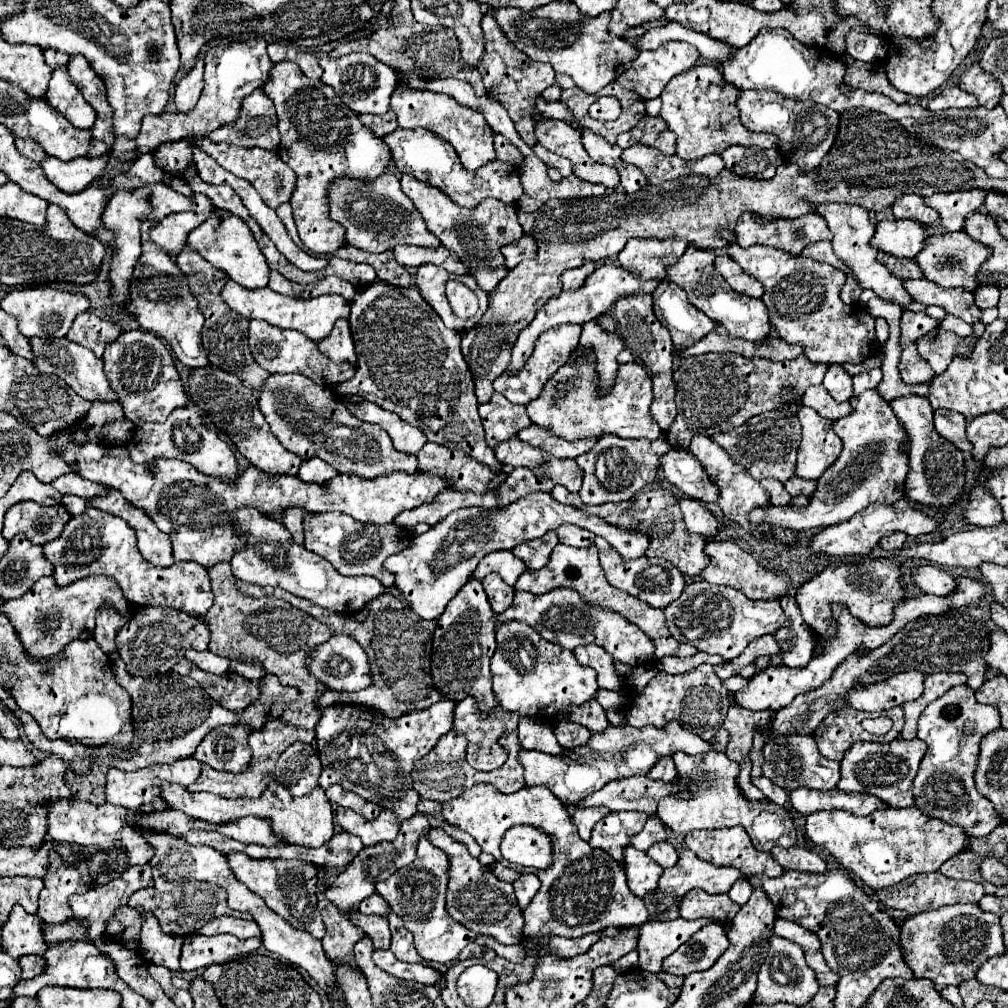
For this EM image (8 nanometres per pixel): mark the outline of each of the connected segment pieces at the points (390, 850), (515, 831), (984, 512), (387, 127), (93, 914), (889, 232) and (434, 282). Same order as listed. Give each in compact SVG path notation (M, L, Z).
M417 813L413 815L411 819L403 821L401 823L401 829L399 829L399 835L395 837L395 841L383 841L375 847L363 847L359 851L359 855L355 857L355 861L341 873L335 877L335 881L325 889L327 893L327 899L333 901L333 905L339 909L339 911L345 911L349 913L351 907L359 905L363 899L371 897L373 891L375 891L375 885L383 879L387 879L389 875L393 875L397 869L409 865L413 859L415 859L415 849L417 849L417 841L421 835L425 835L429 831L429 823L425 819L425 815Z
M517 825L509 829L501 843L501 853L507 861L525 867L545 869L551 865L551 841L541 829Z
M983 473L977 477L977 487L971 493L971 503L965 509L965 517L977 527L989 527L1003 521L999 503L983 489Z
M387 111L385 115L361 115L361 123L373 131L375 137L385 137L387 133L393 133L397 129L397 117L393 111Z
M139 865L139 867L129 867L125 873L121 873L117 879L105 883L105 885L97 885L93 889L89 889L83 895L71 895L69 897L69 905L73 911L73 919L75 921L85 921L87 923L87 939L89 941L97 941L103 935L103 925L107 925L107 917L111 917L111 913L115 913L115 909L127 905L129 897L141 889L141 887L149 887L153 885L151 879L151 867L149 865Z
M879 221L871 245L895 257L913 259L923 249L929 235L931 225L919 225L919 221Z
M431 263L419 267L419 271L415 275L415 285L421 289L423 299L435 309L435 313L443 319L443 323L449 329L463 331L463 329L469 329L467 327L467 321L457 319L451 313L451 307L449 307L447 297L445 297L445 283L451 281L451 279L457 279L457 281L465 283L469 289L475 289L477 291L477 283L475 283L473 277L469 277L469 275L453 275L453 273L447 273L443 267L431 265Z

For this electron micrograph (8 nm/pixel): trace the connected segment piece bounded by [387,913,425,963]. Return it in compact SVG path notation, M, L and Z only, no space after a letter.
M395 913L387 915L389 925L391 925L391 951L395 953L395 957L399 957L399 961L411 961L411 963L425 963L423 957L419 957L415 945L413 945L413 937L411 931L405 929L401 917L397 917Z

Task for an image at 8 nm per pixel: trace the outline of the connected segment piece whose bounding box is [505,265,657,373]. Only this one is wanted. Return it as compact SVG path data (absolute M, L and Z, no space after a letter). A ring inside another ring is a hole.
M599 267L595 269L587 279L585 279L585 285L575 289L575 291L563 291L559 297L551 297L551 301L547 301L547 305L543 305L543 309L539 309L539 313L535 315L535 319L519 331L519 337L517 341L513 343L513 349L511 349L511 361L507 365L507 371L505 373L519 373L519 369L525 365L527 357L531 355L533 351L533 345L535 341L539 339L539 335L551 327L557 327L557 325L563 325L563 323L577 323L577 325L583 325L603 313L607 313L611 307L615 307L615 301L619 297L629 297L629 295L637 295L637 293L653 293L657 287L657 281L645 281L645 279L639 279L635 277L633 273L621 269L621 267Z

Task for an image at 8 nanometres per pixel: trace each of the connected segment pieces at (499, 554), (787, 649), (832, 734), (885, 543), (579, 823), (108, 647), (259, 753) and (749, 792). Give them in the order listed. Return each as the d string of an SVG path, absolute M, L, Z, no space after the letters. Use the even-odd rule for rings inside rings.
M501 549L501 551L493 551L493 553L487 553L487 557L483 557L477 565L477 569L473 571L473 577L475 579L483 579L485 575L489 573L499 573L501 579L507 583L507 585L515 585L517 577L521 573L527 571L527 565L525 561L519 561L519 557L513 555L513 551L509 549Z
M785 595L779 599L781 609L787 613L787 619L791 621L791 625L779 629L779 633L775 633L775 641L779 643L781 649L781 661L787 667L803 667L809 663L813 649L815 649L815 631L803 621L801 613L799 613L799 605L795 601L793 595Z
M843 707L837 713L827 715L821 721L821 725L815 729L815 733L813 733L819 751L827 759L841 761L843 755L845 755L845 751L853 743L859 743L859 741L889 743L889 741L897 739L901 735L901 729L903 729L903 719L905 719L903 709L901 707L893 707L889 711L883 711L881 715L885 715L885 717L889 717L893 721L893 727L891 727L891 731L887 735L873 735L873 733L867 733L861 727L861 721L865 717L879 717L877 713L865 713L865 711Z
M893 533L893 535L887 535L887 537L883 537L881 541L879 541L879 545L883 547L883 549L897 549L897 547L901 547L903 543L905 543L905 533Z
M591 807L591 809L577 809L575 813L573 813L573 825L577 827L577 833L579 833L579 837L581 839L589 839L589 835L591 835L591 829L593 829L593 825L601 819L601 817L605 817L609 813L609 809L603 809L603 807Z
M99 609L99 617L97 617L97 625L95 625L95 641L99 643L99 647L111 655L115 653L115 633L127 623L129 619L123 617L123 613L115 613L113 609Z
M281 719L269 721L261 731L253 731L248 737L248 743L252 751L251 763L245 771L233 775L233 773L223 773L223 771L215 771L209 765L203 765L203 773L199 775L199 781L195 781L193 785L189 785L189 791L209 791L215 793L219 797L259 797L263 793L263 789L275 779L273 769L277 765L279 755L295 741L301 743L311 743L315 737L315 731L305 731L305 729L295 729L291 725L285 725Z
M733 703L723 729L727 729L727 733L731 735L731 741L727 745L727 757L737 761L741 767L741 773L737 777L737 783L743 791L743 795L751 801L763 801L763 793L751 785L751 759L749 759L749 749L753 743L753 735L759 731L759 725L767 725L767 721L771 721L773 713L769 709L765 711L747 711L741 709L739 703Z

